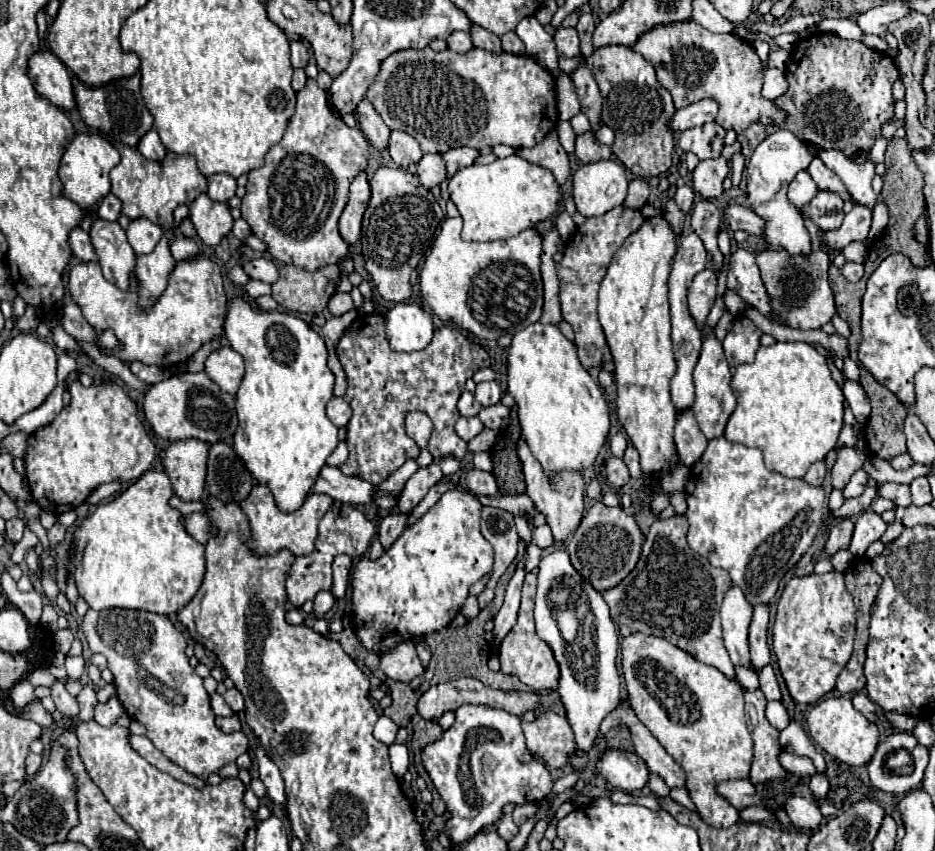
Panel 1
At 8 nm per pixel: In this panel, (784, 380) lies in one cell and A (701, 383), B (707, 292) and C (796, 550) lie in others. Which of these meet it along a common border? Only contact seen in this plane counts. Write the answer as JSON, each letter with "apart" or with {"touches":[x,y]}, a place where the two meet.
{"A":{"touches":[736,401]},"B":"apart","C":{"touches":[763,458]}}

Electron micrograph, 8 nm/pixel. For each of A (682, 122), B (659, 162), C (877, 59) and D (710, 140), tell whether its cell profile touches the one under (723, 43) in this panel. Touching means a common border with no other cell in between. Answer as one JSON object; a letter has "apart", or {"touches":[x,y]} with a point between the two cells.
{"A":{"touches":[703,99]},"B":{"touches":[650,65]},"C":{"touches":[781,110]},"D":{"touches":[720,125]}}

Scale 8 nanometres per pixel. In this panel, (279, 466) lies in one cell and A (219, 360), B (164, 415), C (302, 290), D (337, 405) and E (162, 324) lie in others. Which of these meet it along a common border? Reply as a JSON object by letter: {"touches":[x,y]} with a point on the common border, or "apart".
{"A":{"touches":[243,360]},"B":{"touches":[237,419]},"C":{"touches":[286,311]},"D":{"touches":[328,416]},"E":{"touches":[224,322]}}

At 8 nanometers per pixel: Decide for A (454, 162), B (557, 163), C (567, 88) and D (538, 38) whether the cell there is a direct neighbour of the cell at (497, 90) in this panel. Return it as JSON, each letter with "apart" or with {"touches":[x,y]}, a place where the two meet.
{"A":{"touches":[459,147]},"B":{"touches":[529,147]},"C":{"touches":[555,91]},"D":{"touches":[540,64]}}

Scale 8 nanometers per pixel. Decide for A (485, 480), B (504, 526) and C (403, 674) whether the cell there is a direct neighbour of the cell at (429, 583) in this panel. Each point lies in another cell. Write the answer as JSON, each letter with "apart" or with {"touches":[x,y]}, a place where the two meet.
{"A":{"touches":[471,493]},"B":{"touches":[486,539]},"C":{"touches":[395,645]}}

